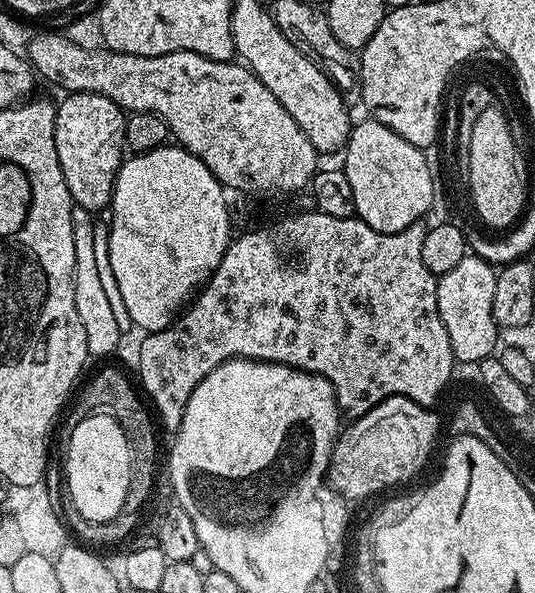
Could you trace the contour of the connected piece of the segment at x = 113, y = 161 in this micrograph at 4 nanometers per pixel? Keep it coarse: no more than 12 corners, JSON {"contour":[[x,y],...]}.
{"contour":[[101,93],[55,109],[55,144],[75,207],[111,202],[127,115]]}

